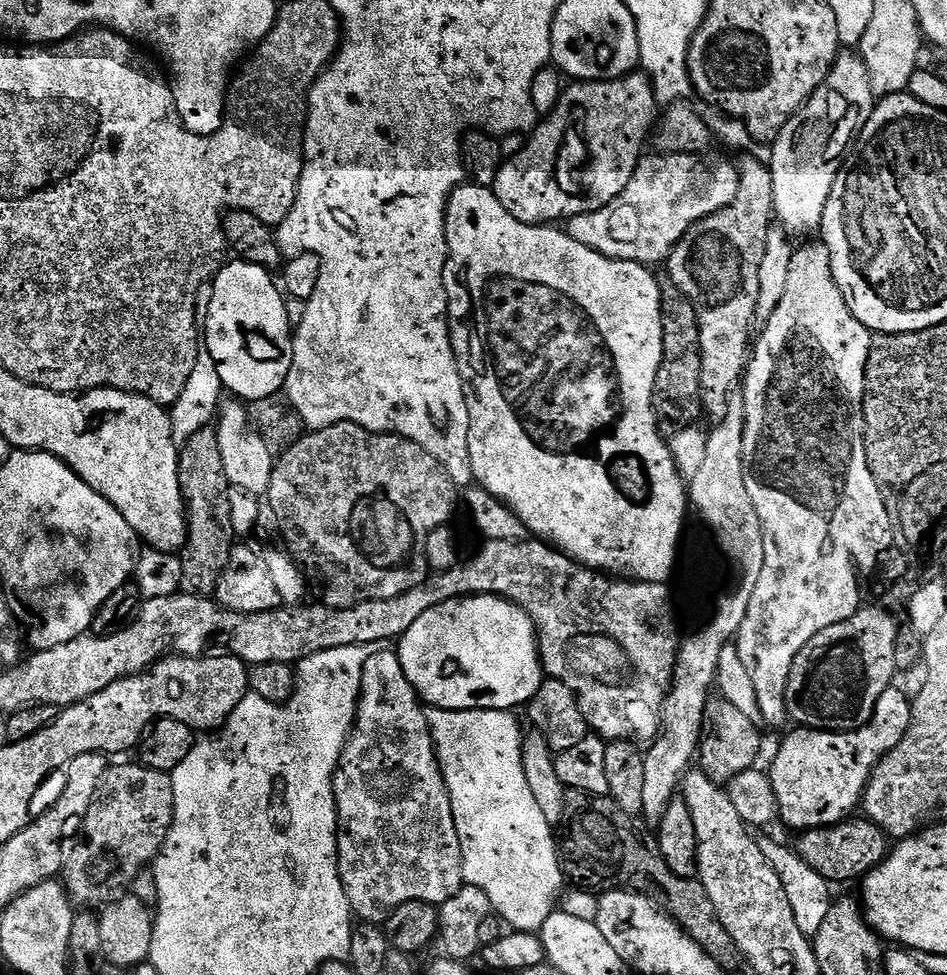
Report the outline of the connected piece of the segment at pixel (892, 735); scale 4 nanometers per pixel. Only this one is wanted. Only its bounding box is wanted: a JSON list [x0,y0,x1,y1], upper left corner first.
[770,686,912,830]

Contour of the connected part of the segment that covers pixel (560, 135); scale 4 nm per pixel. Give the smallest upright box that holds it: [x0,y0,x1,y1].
[492,70,658,225]

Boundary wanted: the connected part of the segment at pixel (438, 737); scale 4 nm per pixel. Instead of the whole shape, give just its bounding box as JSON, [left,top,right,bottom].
[434,709,566,933]

